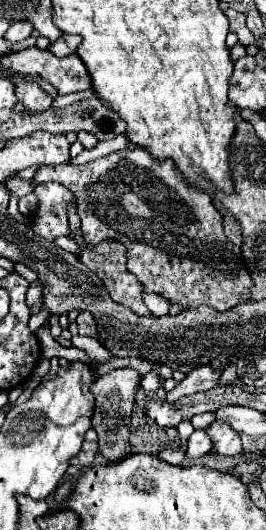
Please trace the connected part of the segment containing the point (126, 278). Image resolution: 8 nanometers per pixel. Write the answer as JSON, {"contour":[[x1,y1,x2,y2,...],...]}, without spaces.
{"contour":[[78,231,74,241,80,245,80,261,94,271,104,287,108,289,110,297,120,303,128,305,138,315,150,315,146,305,142,303,142,285,140,281,126,269,126,249,118,241,102,241,94,247,88,247]]}

